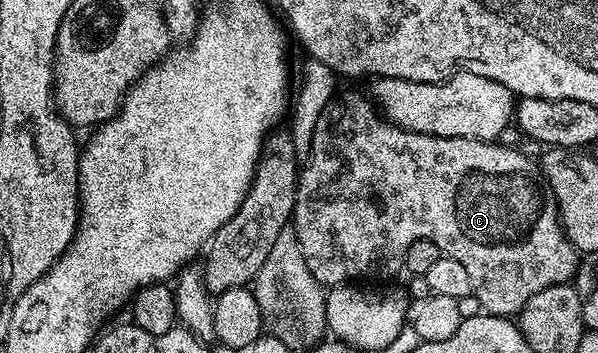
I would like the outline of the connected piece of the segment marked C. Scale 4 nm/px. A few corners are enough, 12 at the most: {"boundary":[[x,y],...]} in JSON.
{"boundary":[[325,107],[292,230],[323,288],[431,239],[482,311],[580,267],[502,141]]}

